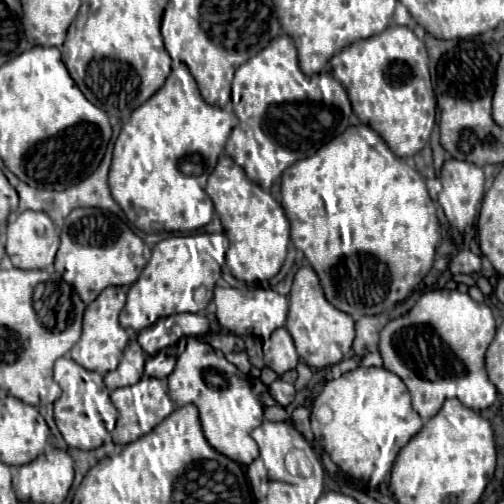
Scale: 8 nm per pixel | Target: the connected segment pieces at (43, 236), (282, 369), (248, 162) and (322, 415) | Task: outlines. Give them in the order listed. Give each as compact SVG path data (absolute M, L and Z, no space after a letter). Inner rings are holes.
M24 211L6 231L6 253L18 269L48 269L50 249L58 243L54 223L46 213Z
M280 327L270 337L270 347L264 353L266 355L266 367L274 369L278 375L294 369L298 365L298 353L292 343L292 337L288 335L286 327Z
M280 35L280 37L272 39L272 43L264 51L260 51L250 61L246 61L240 67L234 69L232 81L220 91L220 99L214 105L214 107L224 109L226 113L236 114L239 119L236 121L236 127L232 129L226 143L226 153L240 167L244 167L246 175L250 177L252 182L264 189L270 189L288 165L292 165L300 159L312 157L322 145L326 145L328 141L332 141L340 133L344 133L344 129L348 127L348 119L352 115L352 109L350 109L348 95L338 81L334 83L334 97L336 97L334 103L326 103L316 81L310 81L310 77L306 77L300 71L296 47L294 47L294 41L288 35Z
M358 367L354 371L348 371L348 375L340 375L338 379L326 381L322 391L314 399L310 421L312 421L314 437L322 437L320 445L332 457L332 461L346 475L350 475L354 479L360 479L364 483L370 483L372 487L378 487L388 477L398 451L422 427L422 419L412 409L410 393L408 393L404 381L396 373L392 373L384 367Z

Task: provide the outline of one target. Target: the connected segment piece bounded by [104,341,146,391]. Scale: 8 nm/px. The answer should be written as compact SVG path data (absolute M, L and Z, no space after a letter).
M130 341L128 347L124 349L124 357L122 357L120 365L114 371L104 375L106 387L110 391L114 391L118 387L138 383L142 377L142 371L144 371L144 361L146 361L146 353L138 345L138 341Z

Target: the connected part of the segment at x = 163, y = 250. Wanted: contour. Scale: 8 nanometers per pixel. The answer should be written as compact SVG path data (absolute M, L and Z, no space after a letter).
M193 233L168 236L152 249L152 257L128 291L128 301L120 313L124 329L142 331L156 319L174 313L198 313L213 299L216 281L221 278L228 239L223 233Z

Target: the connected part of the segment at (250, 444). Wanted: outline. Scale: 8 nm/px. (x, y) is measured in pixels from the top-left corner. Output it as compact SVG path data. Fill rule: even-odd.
M194 337L188 339L184 353L178 357L174 371L168 375L168 395L174 401L175 408L182 407L183 405L196 405L200 411L200 423L204 429L204 435L208 439L208 443L222 455L232 457L232 461L238 463L252 463L258 457L258 447L256 441L250 437L252 429L256 429L262 423L262 405L258 403L258 399L252 395L252 387L250 381L244 373L238 371L236 365L232 365L230 361L226 361L226 357L222 355L222 351L212 349L208 343L198 341Z

